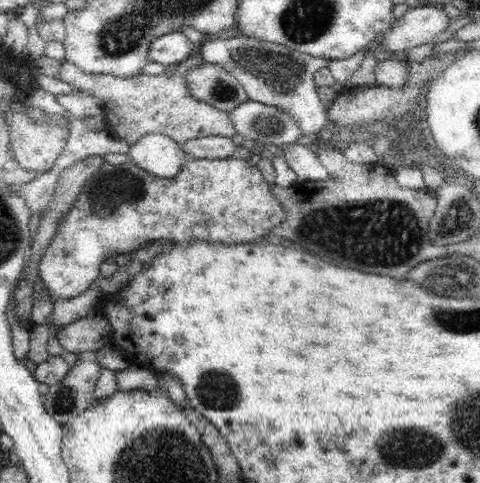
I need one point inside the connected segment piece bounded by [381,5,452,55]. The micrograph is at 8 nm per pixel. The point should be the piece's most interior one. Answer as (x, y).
(420, 25)

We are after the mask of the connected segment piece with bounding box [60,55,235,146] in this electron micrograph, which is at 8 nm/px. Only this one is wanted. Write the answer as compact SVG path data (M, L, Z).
M199 55L198 58L192 58L184 64L180 63L174 75L138 74L130 78L120 78L112 75L92 74L92 76L82 78L80 70L72 70L64 61L60 70L60 78L68 82L72 88L98 97L103 103L108 130L112 132L112 136L130 146L135 145L140 138L148 134L158 133L168 136L180 145L198 138L214 136L234 138L235 131L228 113L200 102L188 93L184 75L189 69L198 67L202 62L203 58Z

